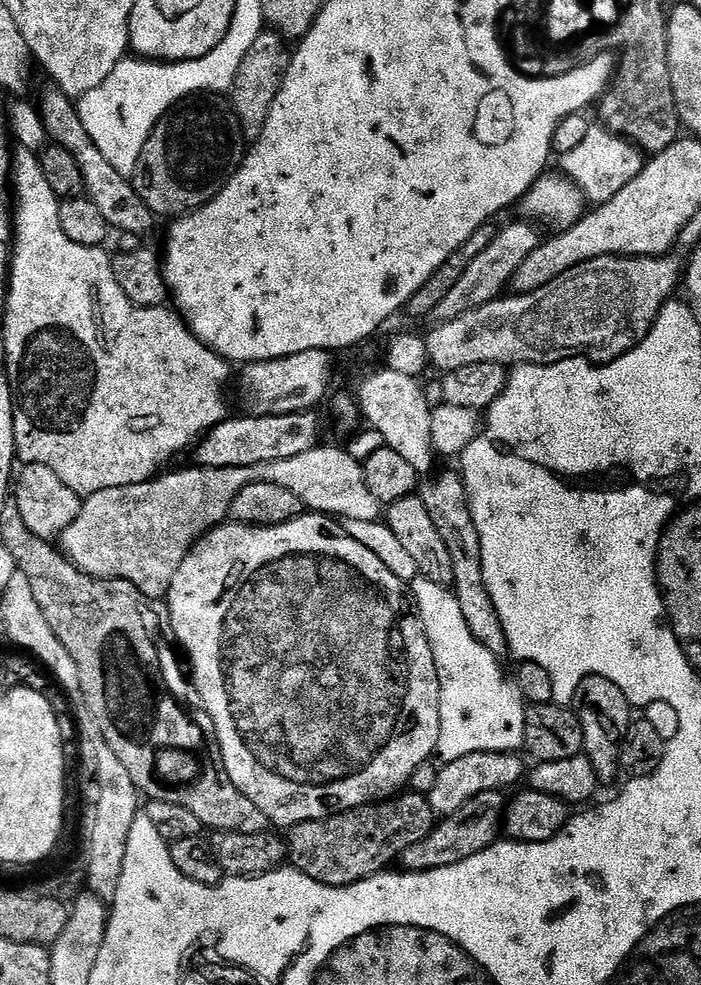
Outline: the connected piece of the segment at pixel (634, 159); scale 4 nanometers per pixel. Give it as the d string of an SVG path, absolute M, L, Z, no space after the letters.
M598 124L591 125L584 141L575 150L560 158L563 175L575 182L585 199L594 206L614 198L618 190L638 176L645 163L643 153L634 144Z

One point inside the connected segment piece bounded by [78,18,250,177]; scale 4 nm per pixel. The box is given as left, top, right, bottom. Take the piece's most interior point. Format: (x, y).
(120, 115)

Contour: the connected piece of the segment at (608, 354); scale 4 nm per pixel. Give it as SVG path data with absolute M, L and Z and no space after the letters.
M665 254L655 258L646 256L603 256L602 258L594 258L590 262L582 262L578 266L574 266L574 270L566 270L566 274L558 274L558 278L554 278L554 282L546 282L546 286L542 286L542 290L534 290L533 292L522 292L519 294L505 294L499 300L491 300L486 302L486 306L478 306L474 310L470 310L466 314L462 314L453 320L446 320L435 325L429 336L426 336L426 347L428 350L428 359L433 369L440 368L441 373L453 372L454 370L462 370L462 366L474 366L482 362L490 362L491 364L502 364L505 366L519 366L521 364L553 364L559 360L570 360L573 358L583 358L597 366L609 364L611 360L617 356L627 352L629 348L636 347L645 334L652 329L660 309L673 299L672 292L682 284L682 260L676 257L676 254Z

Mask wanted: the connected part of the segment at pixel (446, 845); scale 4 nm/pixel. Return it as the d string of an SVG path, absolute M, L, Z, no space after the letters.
M487 792L470 798L452 816L443 817L436 827L414 846L400 855L399 863L409 872L429 872L446 866L454 866L466 858L474 858L491 844L497 843L502 836L502 825L506 811L506 796L503 792Z

